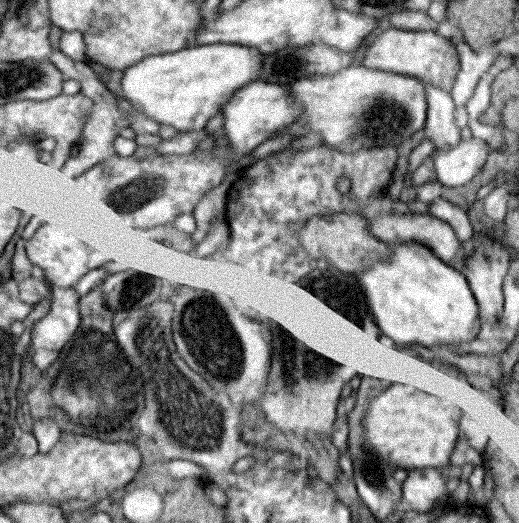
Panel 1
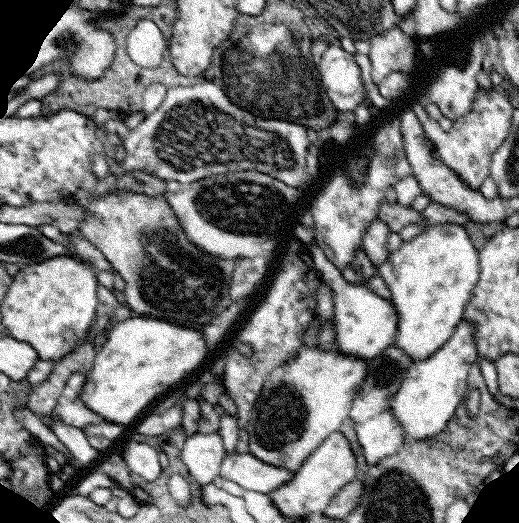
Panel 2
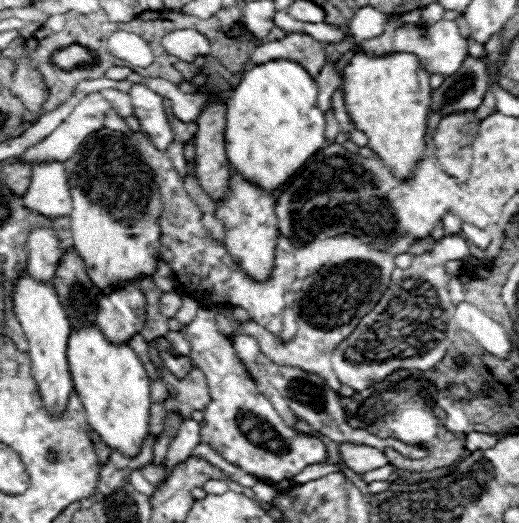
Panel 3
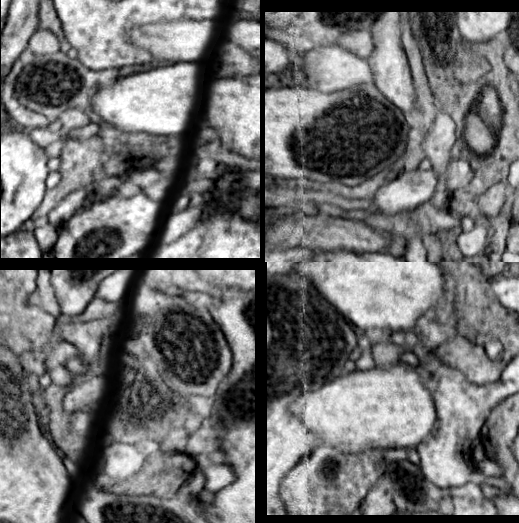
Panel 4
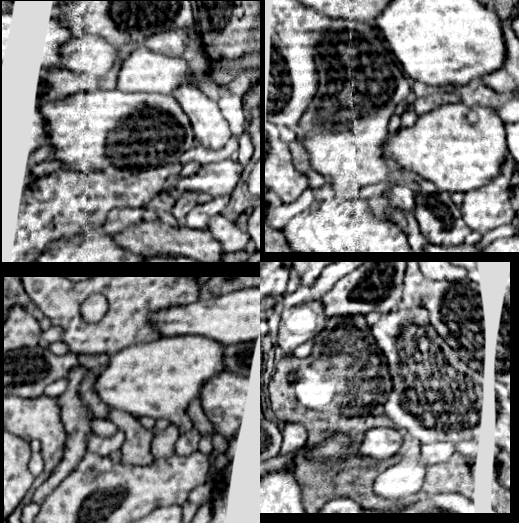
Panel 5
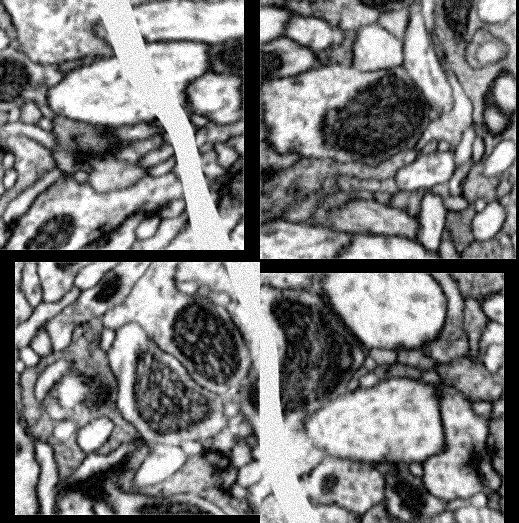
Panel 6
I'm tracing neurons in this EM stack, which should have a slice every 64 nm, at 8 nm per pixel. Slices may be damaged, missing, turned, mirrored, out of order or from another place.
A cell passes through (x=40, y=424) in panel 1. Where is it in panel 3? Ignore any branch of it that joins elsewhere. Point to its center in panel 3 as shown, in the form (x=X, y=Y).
(x=474, y=440)

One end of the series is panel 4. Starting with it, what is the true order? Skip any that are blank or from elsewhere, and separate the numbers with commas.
4, 6, 3, 5, 2, 1

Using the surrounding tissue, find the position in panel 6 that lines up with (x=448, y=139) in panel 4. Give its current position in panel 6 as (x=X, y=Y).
(x=464, y=121)

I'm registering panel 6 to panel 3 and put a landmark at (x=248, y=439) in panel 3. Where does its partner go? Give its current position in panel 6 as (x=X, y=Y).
(x=49, y=218)

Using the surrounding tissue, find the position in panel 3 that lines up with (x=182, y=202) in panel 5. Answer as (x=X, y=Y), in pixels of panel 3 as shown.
(x=172, y=127)

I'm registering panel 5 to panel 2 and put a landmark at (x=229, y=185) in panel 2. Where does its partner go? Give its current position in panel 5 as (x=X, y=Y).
(x=473, y=349)

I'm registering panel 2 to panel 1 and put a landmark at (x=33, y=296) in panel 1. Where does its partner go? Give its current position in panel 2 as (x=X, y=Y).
(x=386, y=90)

